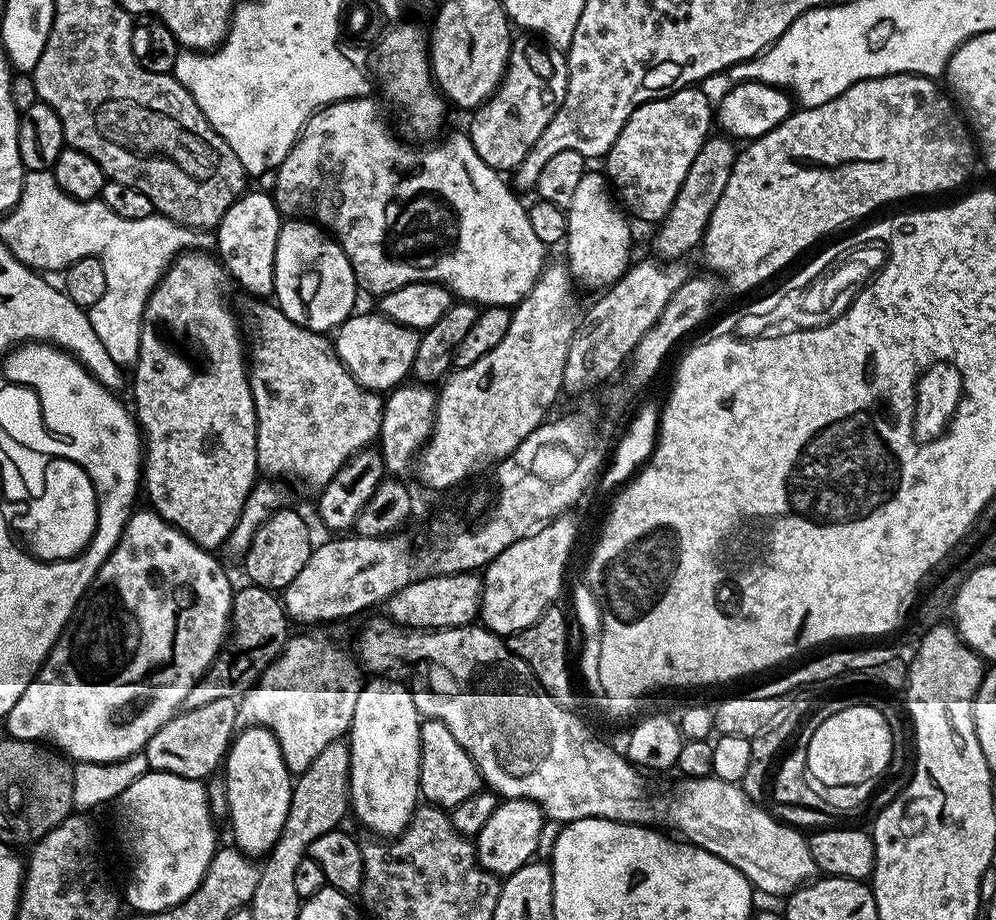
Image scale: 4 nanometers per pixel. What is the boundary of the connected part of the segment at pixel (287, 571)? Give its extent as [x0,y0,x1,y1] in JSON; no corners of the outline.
[242,508,312,590]

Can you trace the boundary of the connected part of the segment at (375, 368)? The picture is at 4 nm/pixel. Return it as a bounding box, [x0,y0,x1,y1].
[334,314,420,394]

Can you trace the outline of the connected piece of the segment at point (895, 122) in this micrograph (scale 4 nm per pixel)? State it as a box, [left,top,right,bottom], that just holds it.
[702,72,974,292]

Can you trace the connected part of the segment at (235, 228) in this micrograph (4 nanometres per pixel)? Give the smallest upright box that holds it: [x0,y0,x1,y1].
[214,191,282,298]

